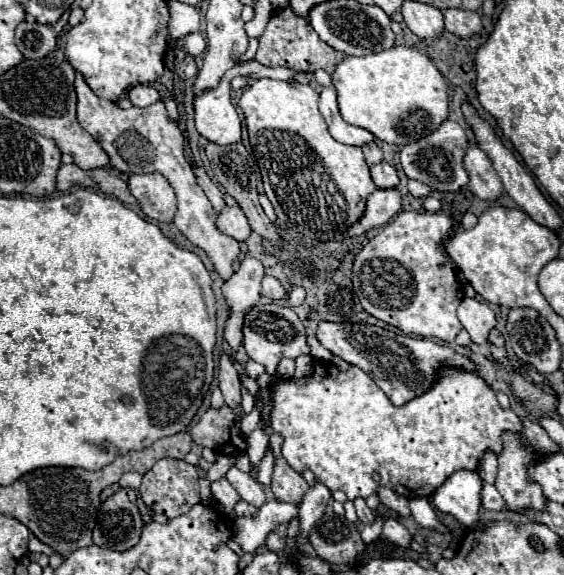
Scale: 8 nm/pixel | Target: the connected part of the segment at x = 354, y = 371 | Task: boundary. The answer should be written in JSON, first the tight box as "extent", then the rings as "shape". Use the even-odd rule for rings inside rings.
{"extent":[270,359,520,501],"shape":[[[314,359],[312,373],[302,379],[276,377],[270,387],[272,413],[270,425],[274,433],[282,435],[282,457],[288,465],[304,473],[310,469],[320,483],[330,491],[340,489],[350,501],[356,497],[366,499],[378,491],[380,485],[390,487],[406,499],[430,497],[450,473],[458,469],[474,471],[478,459],[486,449],[498,453],[502,449],[502,429],[518,429],[520,419],[512,409],[502,409],[496,401],[496,393],[490,385],[476,373],[462,367],[444,365],[436,371],[434,383],[420,397],[410,399],[402,407],[394,407],[384,391],[374,383],[374,379],[360,367],[350,365],[346,371],[338,369],[332,361]],[[372,471],[380,473],[380,481],[372,481]]]}

